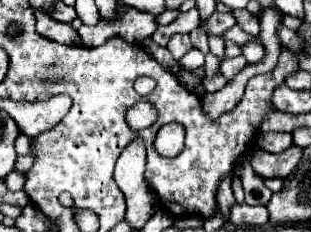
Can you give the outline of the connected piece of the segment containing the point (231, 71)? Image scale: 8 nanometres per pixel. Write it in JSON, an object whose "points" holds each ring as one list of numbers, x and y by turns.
{"points":[[239,55,235,59,225,59,225,61,221,61,221,73,225,75,227,81,231,81,245,65,247,65,247,61,243,55]]}

